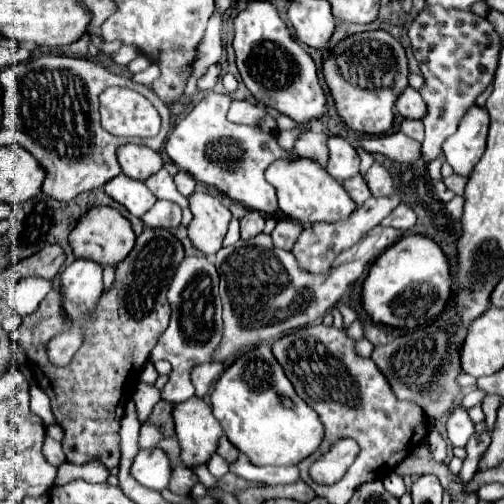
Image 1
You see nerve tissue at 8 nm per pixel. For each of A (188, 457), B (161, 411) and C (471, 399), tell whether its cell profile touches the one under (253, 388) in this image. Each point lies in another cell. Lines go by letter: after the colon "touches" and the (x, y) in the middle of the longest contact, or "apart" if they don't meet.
A: touches (217, 419)
B: apart
C: apart

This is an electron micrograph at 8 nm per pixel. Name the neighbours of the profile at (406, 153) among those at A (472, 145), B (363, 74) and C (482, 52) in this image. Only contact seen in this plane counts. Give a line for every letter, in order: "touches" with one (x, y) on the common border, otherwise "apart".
A: apart
B: touches (373, 136)
C: touches (420, 152)

